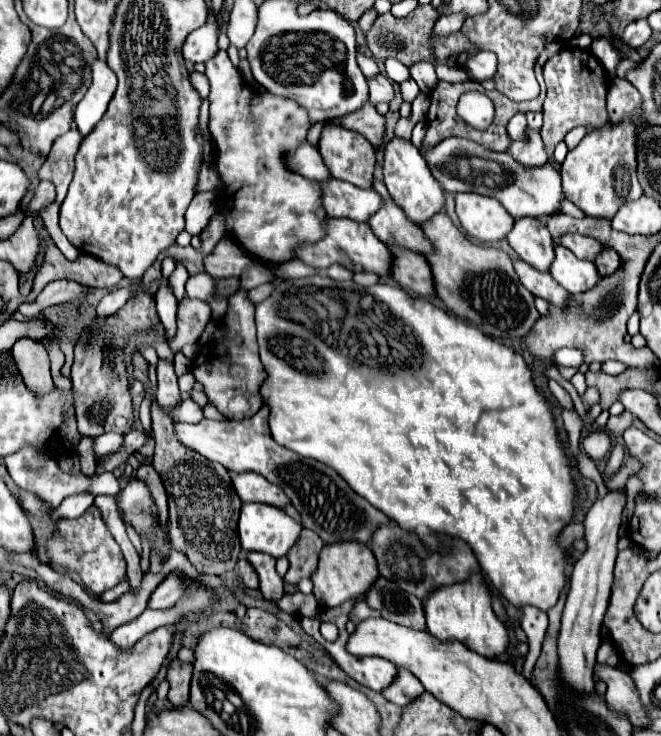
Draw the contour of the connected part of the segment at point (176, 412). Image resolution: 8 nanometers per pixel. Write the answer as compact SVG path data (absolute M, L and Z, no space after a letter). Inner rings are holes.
M192 398L182 400L182 402L172 410L167 410L161 406L160 408L166 414L170 414L171 417L176 419L178 422L192 422L192 424L196 424L196 422L200 422L200 420L204 418L204 416L202 416L200 406L198 406Z

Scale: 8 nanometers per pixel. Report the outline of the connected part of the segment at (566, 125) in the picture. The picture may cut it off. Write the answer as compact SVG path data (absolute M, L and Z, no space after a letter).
M562 48L544 64L544 80L548 86L548 96L544 102L544 126L540 134L546 144L548 156L572 128L576 126L602 128L608 122L608 112L606 112L608 76L604 66L594 58L592 52L580 48L574 50Z

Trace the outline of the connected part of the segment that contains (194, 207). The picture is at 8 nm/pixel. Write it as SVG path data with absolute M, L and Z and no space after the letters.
M198 192L192 198L192 202L186 210L186 230L190 234L200 234L206 228L208 220L216 212L214 200L216 200L214 192Z

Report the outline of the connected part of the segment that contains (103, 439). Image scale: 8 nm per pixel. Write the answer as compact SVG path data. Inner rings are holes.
M114 432L104 433L94 438L94 442L92 442L92 452L94 452L96 456L100 456L100 454L104 454L104 452L114 452L116 448L122 446L122 442L124 442L123 435Z

